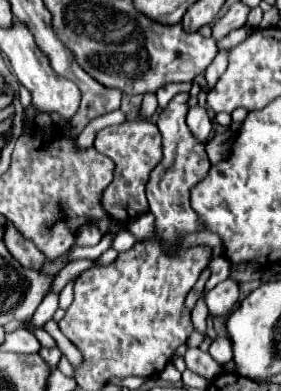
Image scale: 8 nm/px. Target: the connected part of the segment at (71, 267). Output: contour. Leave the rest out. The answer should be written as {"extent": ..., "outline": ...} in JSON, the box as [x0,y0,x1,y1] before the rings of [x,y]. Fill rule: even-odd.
{"extent":[53,259,96,291],"outline":[[[79,259],[69,262],[55,279],[53,291],[61,291],[69,281],[76,279],[82,272],[96,266],[94,261],[89,259]]]}

